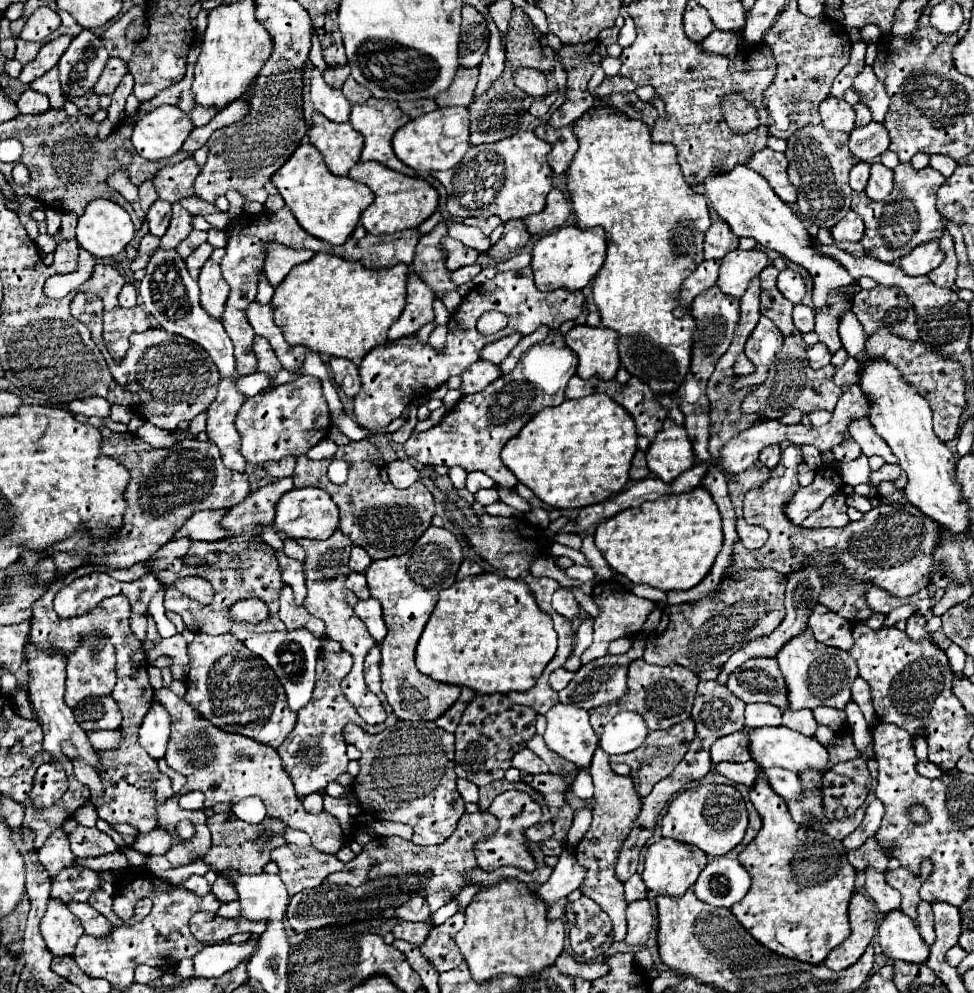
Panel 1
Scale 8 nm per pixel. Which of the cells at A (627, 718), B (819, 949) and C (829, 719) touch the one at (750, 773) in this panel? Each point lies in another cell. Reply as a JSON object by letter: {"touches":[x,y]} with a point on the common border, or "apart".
{"A":"apart","B":{"touches":[756,778]},"C":"apart"}

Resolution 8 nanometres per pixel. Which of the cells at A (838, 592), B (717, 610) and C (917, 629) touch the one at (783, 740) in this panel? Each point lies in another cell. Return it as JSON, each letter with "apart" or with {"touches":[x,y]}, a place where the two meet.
{"A":"apart","B":"apart","C":"apart"}

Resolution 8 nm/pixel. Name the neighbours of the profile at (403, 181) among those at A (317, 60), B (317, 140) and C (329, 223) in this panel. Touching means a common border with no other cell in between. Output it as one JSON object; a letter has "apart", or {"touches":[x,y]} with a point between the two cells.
{"A":"apart","B":{"touches":[352,167]},"C":{"touches":[369,188]}}

